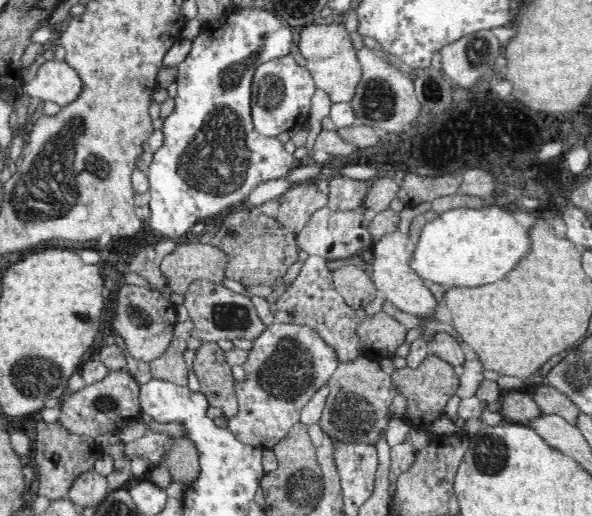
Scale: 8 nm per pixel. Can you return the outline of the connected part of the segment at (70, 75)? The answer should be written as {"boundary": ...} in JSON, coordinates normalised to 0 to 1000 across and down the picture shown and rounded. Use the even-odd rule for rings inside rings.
{"boundary":[[[81,116],[64,132],[54,163],[41,163],[41,182],[71,196],[84,194],[103,207],[135,182],[137,155],[113,120]]]}

